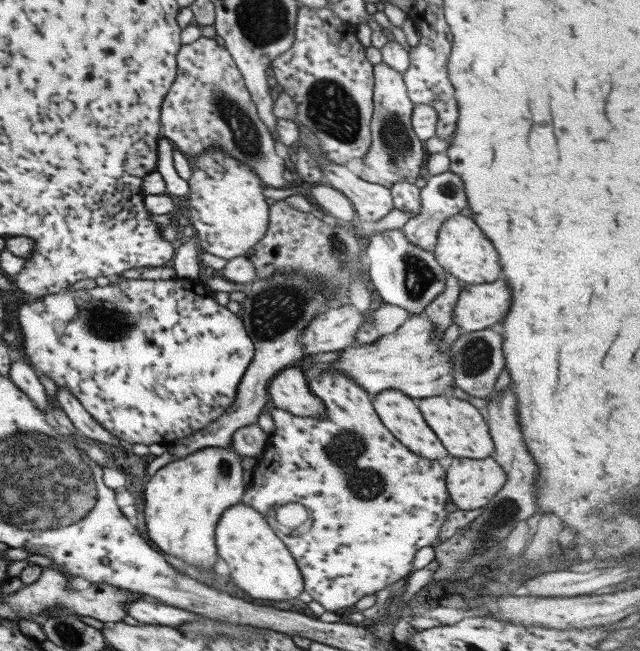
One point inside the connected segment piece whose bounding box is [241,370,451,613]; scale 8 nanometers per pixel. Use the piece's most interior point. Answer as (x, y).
(373, 503)

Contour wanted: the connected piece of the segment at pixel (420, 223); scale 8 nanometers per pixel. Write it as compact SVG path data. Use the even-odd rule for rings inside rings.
M452 171L436 174L431 176L426 185L421 188L420 212L409 218L402 230L411 244L414 243L424 250L433 251L441 224L466 208L469 208L469 202L462 178Z

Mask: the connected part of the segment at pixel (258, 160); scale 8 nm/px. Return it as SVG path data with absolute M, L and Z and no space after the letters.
M201 36L193 43L182 45L176 60L176 78L161 104L161 126L164 137L170 139L186 156L195 157L202 151L218 146L230 156L236 157L236 160L241 160L250 166L266 187L283 189L291 187L292 183L286 181L282 175L286 169L286 155L279 151L268 127L260 121L251 92L246 88L242 73L225 45L221 46L215 39Z

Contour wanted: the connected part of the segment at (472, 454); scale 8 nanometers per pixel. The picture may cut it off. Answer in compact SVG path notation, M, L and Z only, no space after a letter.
M448 394L427 397L416 403L426 424L446 446L448 454L459 459L474 460L485 459L493 455L495 446L489 431L489 424L484 421L482 414L470 402L459 400Z

